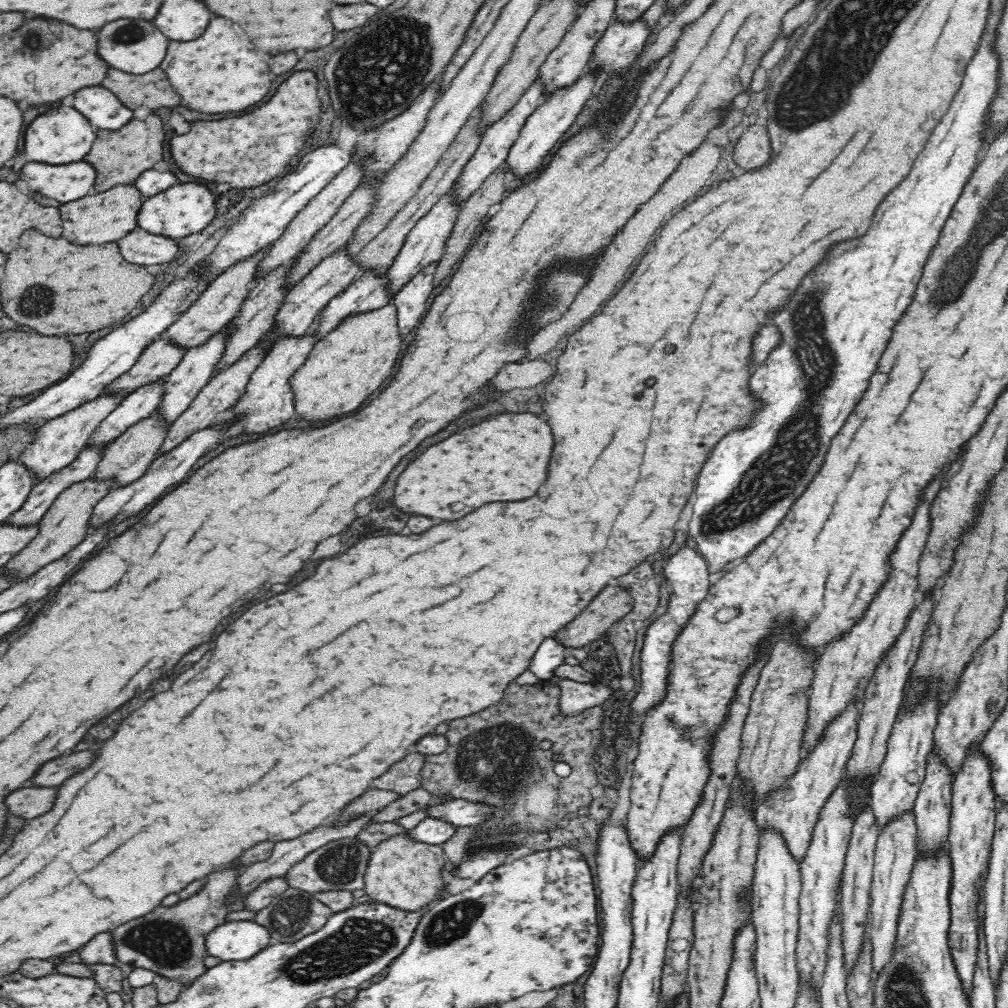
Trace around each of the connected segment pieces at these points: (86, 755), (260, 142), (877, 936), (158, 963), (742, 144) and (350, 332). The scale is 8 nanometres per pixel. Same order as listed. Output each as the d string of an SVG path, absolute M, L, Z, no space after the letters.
M80 752L80 754L54 758L48 764L42 764L38 772L28 780L28 784L38 788L60 786L68 776L72 776L80 768L86 768L90 762L92 762L92 752Z
M296 72L252 114L218 122L194 122L188 134L170 140L174 164L188 176L232 184L232 188L256 188L274 180L304 148L310 130L318 124L320 100L316 86L318 80L312 72Z
M913 809L902 811L894 815L881 829L876 841L873 878L871 882L871 906L869 908L869 936L872 938L874 952L872 952L872 965L874 972L872 978L892 954L892 947L896 939L897 916L902 903L902 892L910 880L910 872L914 866L917 855L916 842L918 841L918 827Z
M238 869L238 872L232 870L232 872L210 874L206 886L196 896L180 901L171 908L160 906L148 916L118 926L110 936L117 960L124 964L131 964L135 968L152 970L157 975L178 979L184 983L184 986L188 986L207 969L202 963L208 955L205 946L206 936L217 926L224 924L228 912L246 910L244 897L234 905L228 906L222 900L230 892L238 890L236 878L240 876L241 871L242 869Z
M750 126L736 144L733 158L738 166L747 171L764 166L772 158L772 146L766 128Z
M393 302L371 311L349 314L312 348L304 364L292 373L296 410L308 420L328 420L354 412L394 372L402 350L398 307Z

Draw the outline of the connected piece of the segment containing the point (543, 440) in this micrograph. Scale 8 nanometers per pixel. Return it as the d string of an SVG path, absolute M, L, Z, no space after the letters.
M500 414L478 426L472 426L456 436L428 448L420 458L412 460L398 476L394 488L394 506L406 514L438 518L440 522L460 520L476 508L490 502L512 502L534 496L536 488L546 478L546 466L552 452L552 432L544 420L530 414Z

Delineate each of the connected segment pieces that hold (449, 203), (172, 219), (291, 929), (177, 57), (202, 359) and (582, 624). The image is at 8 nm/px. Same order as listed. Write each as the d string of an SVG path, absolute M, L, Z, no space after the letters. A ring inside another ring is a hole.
M455 182L452 188L432 207L432 210L422 218L422 220L418 220L418 224L410 230L410 234L408 234L408 238L406 238L406 242L404 242L404 246L400 248L400 252L398 252L396 256L396 260L394 260L394 264L390 266L388 269L388 275L390 275L390 285L392 285L392 293L396 294L404 284L406 284L413 276L416 276L422 268L428 266L431 262L439 261L442 256L444 256L444 250L446 250L446 242L448 242L448 238L452 236L452 232L454 232L454 228L456 228L456 222L458 222L458 214L460 214L460 210L462 210L463 202L458 201L458 186L459 182Z
M178 184L156 196L151 196L142 204L137 214L137 226L150 234L165 236L166 238L186 238L194 232L206 228L216 214L218 204L214 196L198 184Z
M288 889L273 900L272 904L255 913L253 921L268 931L270 945L294 943L318 932L328 922L333 913L328 906L320 903L314 895L303 891Z
M216 16L210 20L210 26L200 40L188 44L170 42L162 70L190 110L228 114L246 110L266 98L272 84L270 68L262 52L258 52L238 30L240 28L232 20Z
M230 321L225 327L222 327L218 332L210 335L206 342L195 347L190 347L186 354L180 360L180 364L166 375L167 394L163 399L163 403L158 406L156 414L163 414L168 423L174 423L194 402L200 391L204 389L207 382L215 375L216 366L220 362L220 358L224 356L226 350L226 340L228 336L232 336L236 330L236 325Z
M603 588L568 626L553 634L552 638L565 648L582 648L624 618L632 605L632 597L624 588Z

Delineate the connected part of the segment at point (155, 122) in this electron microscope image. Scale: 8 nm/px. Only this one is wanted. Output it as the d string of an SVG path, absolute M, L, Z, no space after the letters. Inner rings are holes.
M148 116L146 122L132 120L128 126L124 126L118 132L100 130L90 154L84 158L84 162L94 166L96 170L96 182L94 182L92 194L106 192L116 184L134 182L144 170L154 168L154 164L162 160L162 154L164 154L162 144L164 144L164 124L158 116Z

